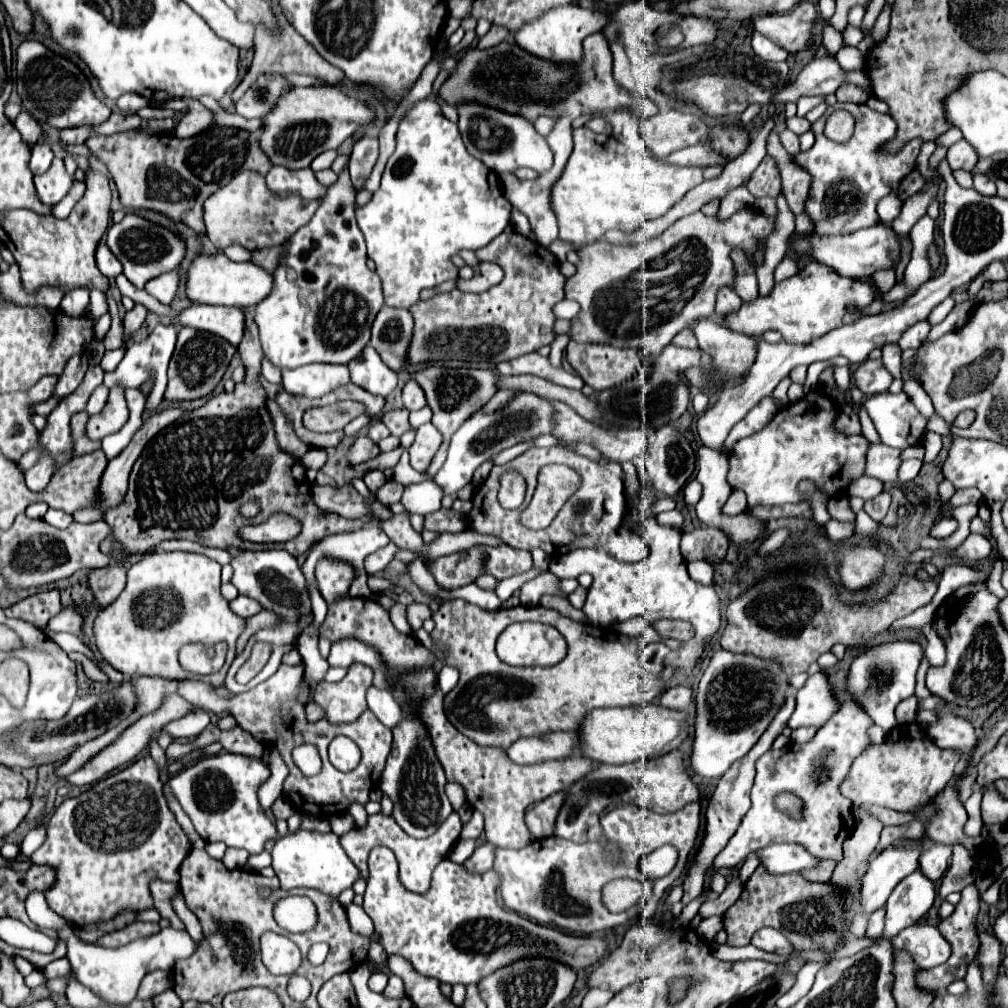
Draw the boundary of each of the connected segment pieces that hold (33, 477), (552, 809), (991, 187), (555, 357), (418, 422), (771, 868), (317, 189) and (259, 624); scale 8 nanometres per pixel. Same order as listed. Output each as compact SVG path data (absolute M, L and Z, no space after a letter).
M44 454L40 458L40 462L26 472L26 486L32 492L40 492L40 490L44 490L48 486L50 474L52 474L52 458Z
M566 792L552 794L546 800L534 804L526 812L526 826L536 838L544 838L544 836L552 836L554 834L556 816L558 816L558 812L560 812L560 808L564 804L564 796L566 796Z
M974 174L974 188L984 196L996 194L996 184L992 184L992 180L988 180L988 176L984 174Z
M560 334L554 342L552 342L552 350L550 350L550 356L548 356L548 360L550 360L550 364L554 366L554 368L562 368L562 348L568 344L568 336L566 334Z
M424 406L422 410L410 412L410 424L412 424L412 428L420 428L422 424L430 422L430 418L432 418L432 412L430 412L430 408L428 408L428 406Z
M772 844L768 848L760 848L758 856L770 874L800 874L822 862L822 858L812 856L802 844Z
M272 166L266 174L266 184L278 194L298 192L304 198L318 198L322 194L322 184L314 178L314 172L310 168L288 170L284 166Z
M260 612L260 614L248 618L248 620L246 620L246 628L244 628L244 632L240 634L240 638L238 638L238 642L236 642L236 656L240 656L240 652L244 650L248 638L250 638L256 630L268 628L268 626L274 626L274 624L276 624L276 616L272 616L270 612Z

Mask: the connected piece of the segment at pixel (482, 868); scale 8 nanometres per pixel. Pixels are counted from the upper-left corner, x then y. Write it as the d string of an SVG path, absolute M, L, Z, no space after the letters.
M486 842L474 850L474 854L464 862L464 866L470 872L486 872L494 866L494 852L496 852L496 846Z

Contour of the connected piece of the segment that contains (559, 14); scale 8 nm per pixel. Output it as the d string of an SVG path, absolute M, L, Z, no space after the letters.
M562 4L522 24L522 28L518 28L514 34L514 40L520 48L528 50L534 56L540 56L552 62L578 62L582 58L582 40L590 34L600 32L606 26L606 22L608 22L608 16L602 12L592 12L592 10L580 8L578 4Z

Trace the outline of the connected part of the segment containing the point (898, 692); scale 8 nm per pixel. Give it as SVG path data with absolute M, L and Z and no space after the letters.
M892 642L892 644L878 644L864 648L864 652L852 662L848 686L846 690L862 702L874 724L878 724L884 732L890 732L898 726L896 722L896 706L904 700L914 696L914 684L916 684L916 670L920 666L920 660L924 658L924 650L920 644L914 642Z

